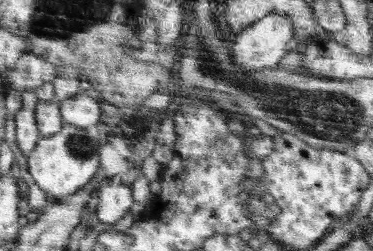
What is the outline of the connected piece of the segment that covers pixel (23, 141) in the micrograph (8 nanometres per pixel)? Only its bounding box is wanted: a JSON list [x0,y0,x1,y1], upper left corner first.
[16,89,42,157]

